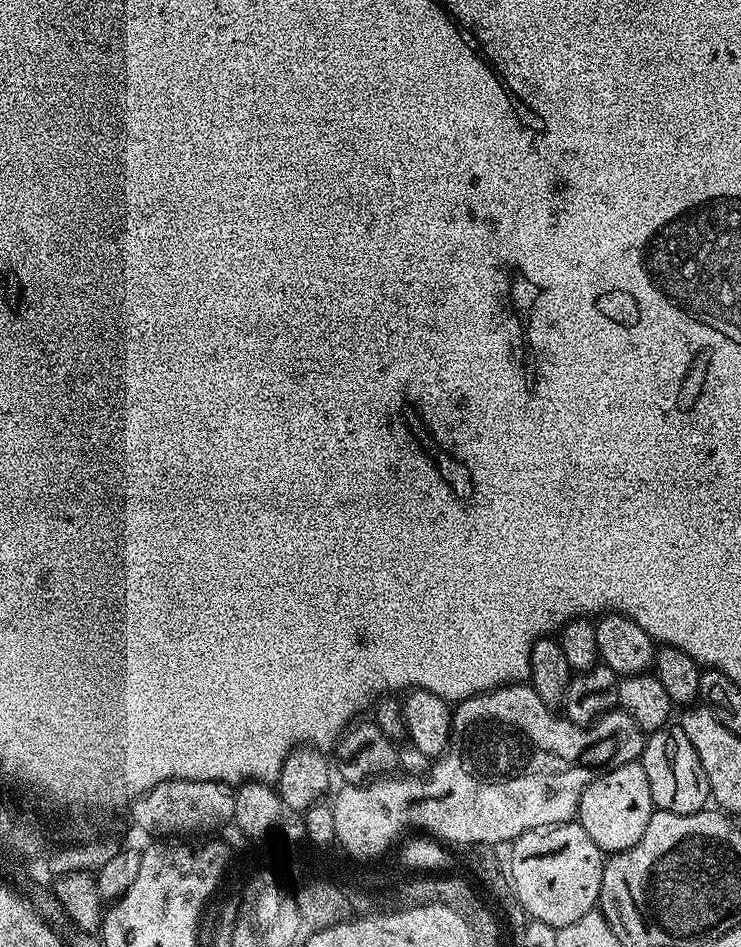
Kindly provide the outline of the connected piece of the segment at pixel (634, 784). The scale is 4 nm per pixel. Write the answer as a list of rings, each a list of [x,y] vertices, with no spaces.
[[[626,762],[600,776],[597,775],[579,800],[577,819],[600,850],[606,854],[629,849],[642,838],[652,817],[654,805],[646,772],[637,762]]]

